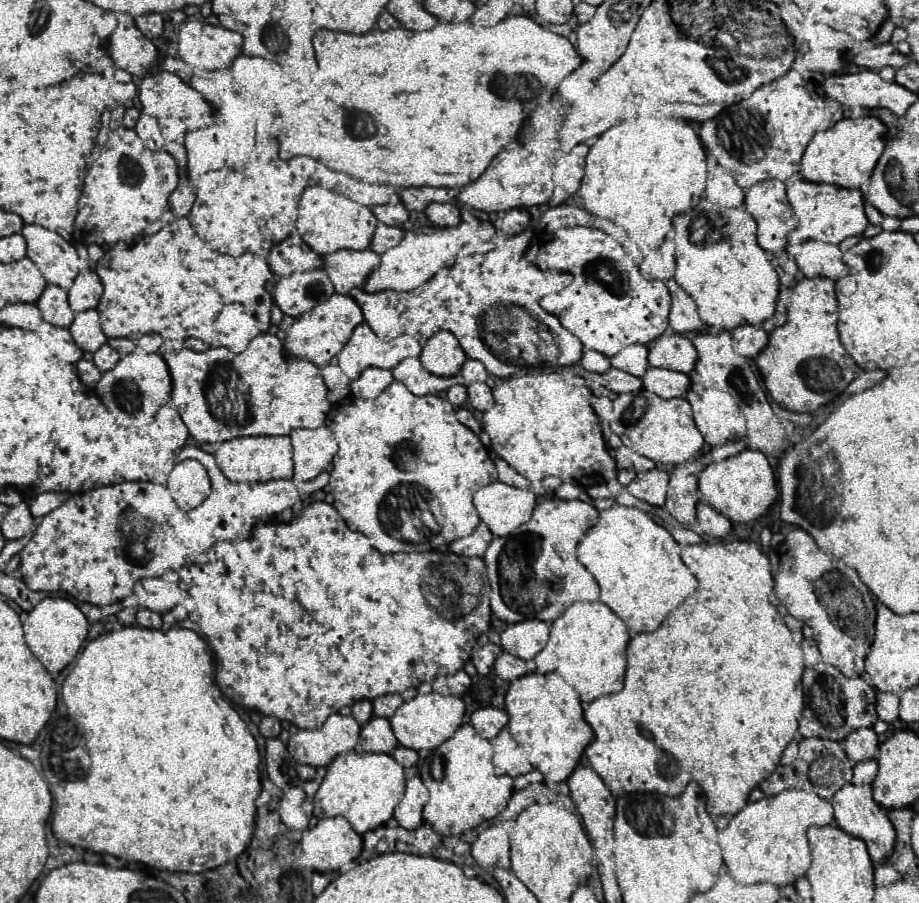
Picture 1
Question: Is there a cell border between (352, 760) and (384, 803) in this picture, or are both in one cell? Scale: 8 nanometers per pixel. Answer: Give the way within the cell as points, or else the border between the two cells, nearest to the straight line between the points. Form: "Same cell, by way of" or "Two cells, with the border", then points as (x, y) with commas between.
Same cell, by way of (361, 786)

